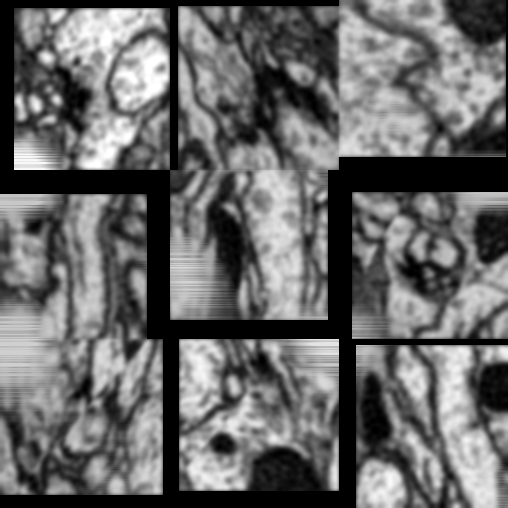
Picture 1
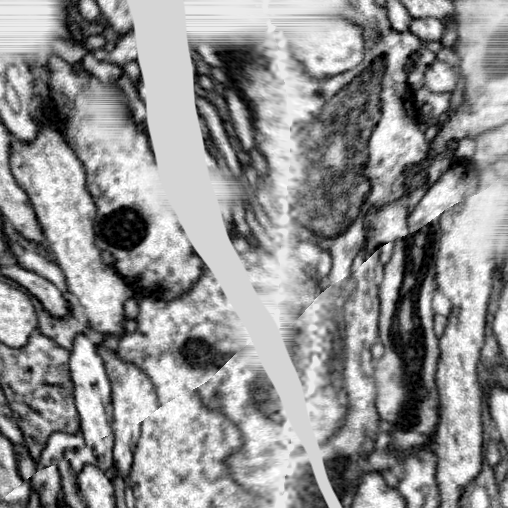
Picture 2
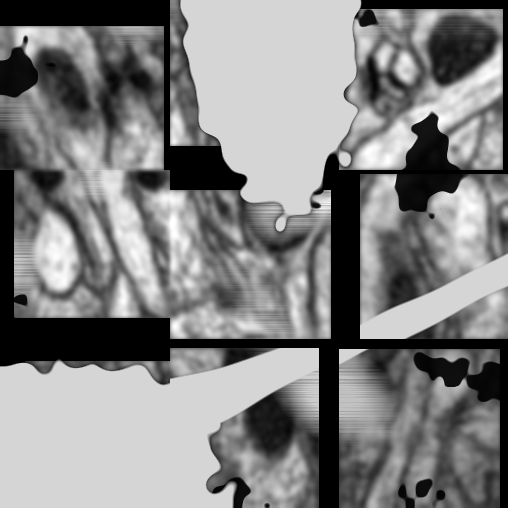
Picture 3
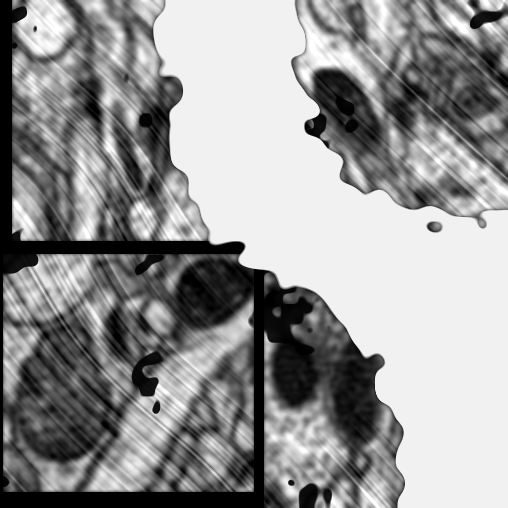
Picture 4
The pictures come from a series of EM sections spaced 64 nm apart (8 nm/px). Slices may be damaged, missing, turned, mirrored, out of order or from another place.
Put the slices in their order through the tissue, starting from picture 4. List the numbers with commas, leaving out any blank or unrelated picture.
4, 3, 1, 2

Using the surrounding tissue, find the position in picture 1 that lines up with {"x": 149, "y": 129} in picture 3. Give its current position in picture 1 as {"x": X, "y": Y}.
{"x": 318, "y": 142}

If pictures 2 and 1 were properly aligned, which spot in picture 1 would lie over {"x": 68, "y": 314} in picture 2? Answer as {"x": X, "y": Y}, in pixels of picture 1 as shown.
{"x": 443, "y": 486}

